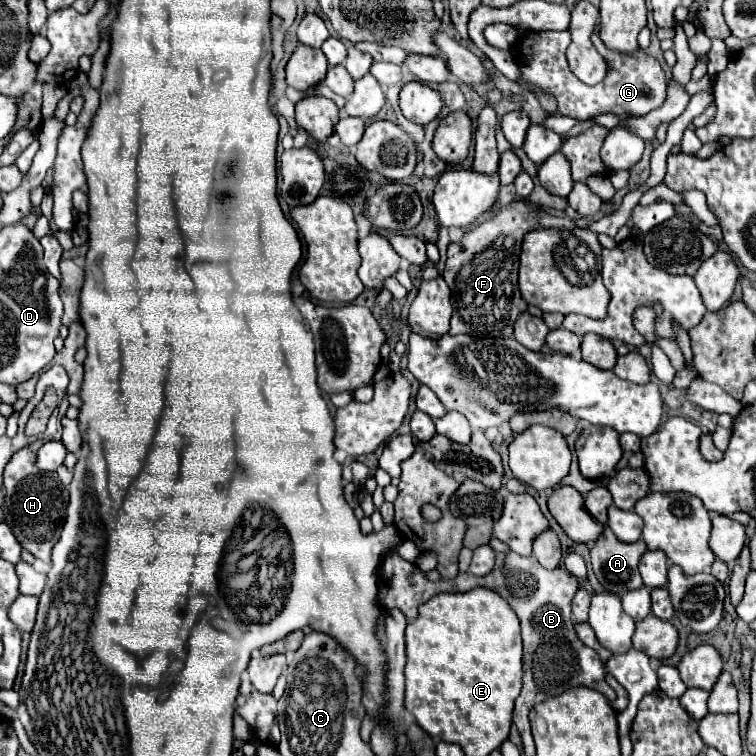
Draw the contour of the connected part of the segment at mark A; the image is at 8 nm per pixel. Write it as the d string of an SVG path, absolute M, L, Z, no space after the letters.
M606 527L596 545L590 549L594 575L606 591L618 597L640 589L644 583L638 573L638 563L644 551L646 545L642 539L636 543L624 543L616 539L610 527Z

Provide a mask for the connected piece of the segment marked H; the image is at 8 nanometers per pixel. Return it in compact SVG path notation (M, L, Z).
M30 445L12 455L4 469L4 521L14 531L16 539L24 549L28 549L36 559L50 563L52 545L60 539L60 531L66 519L68 507L68 489L60 483L56 473L44 473L32 467L32 449Z

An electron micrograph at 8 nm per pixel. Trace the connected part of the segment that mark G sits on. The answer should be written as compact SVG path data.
M540 31L540 33L526 33L518 39L516 51L518 51L518 65L520 65L520 81L518 85L528 91L542 91L556 99L558 113L576 117L576 119L588 119L598 113L630 113L630 115L646 115L652 109L660 107L666 99L666 77L660 67L660 63L646 55L642 49L634 51L634 61L624 61L622 53L610 51L604 47L598 35L592 35L592 41L596 45L596 51L606 59L608 73L602 83L588 87L584 85L568 67L566 61L566 47L568 47L568 31Z

